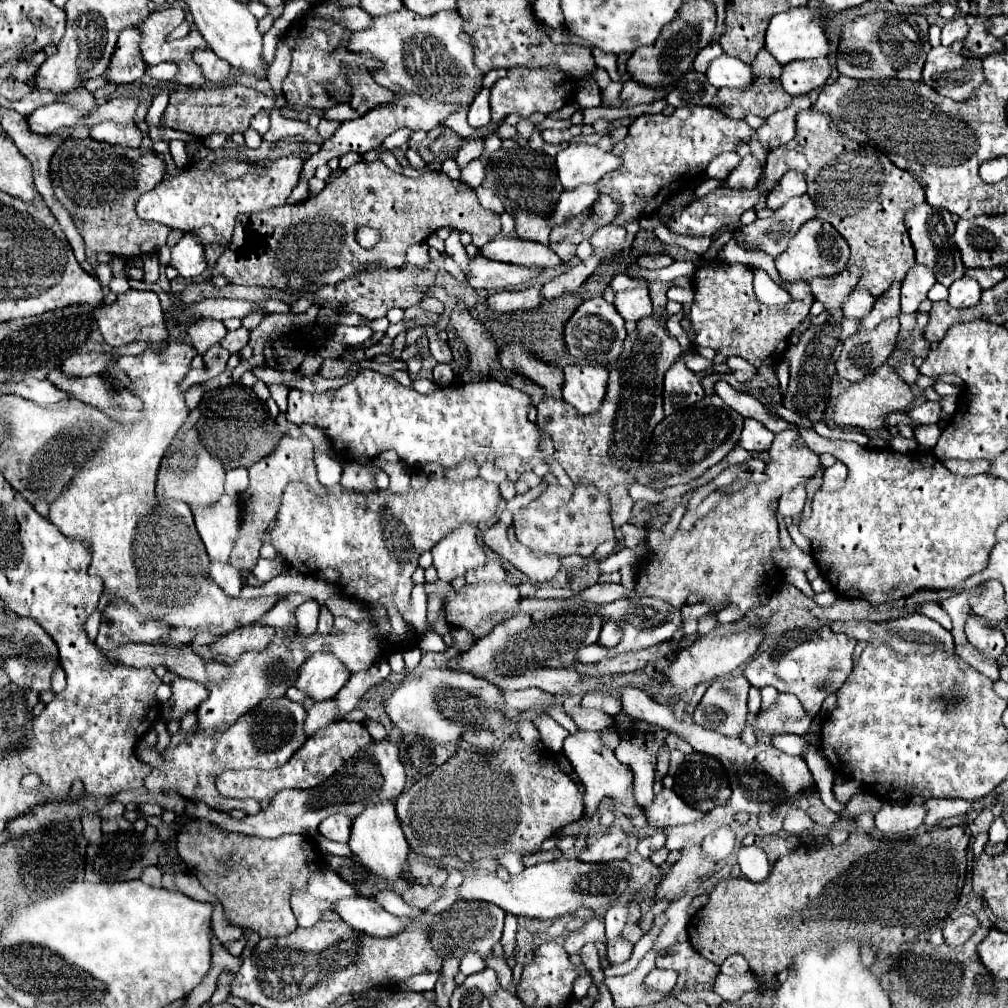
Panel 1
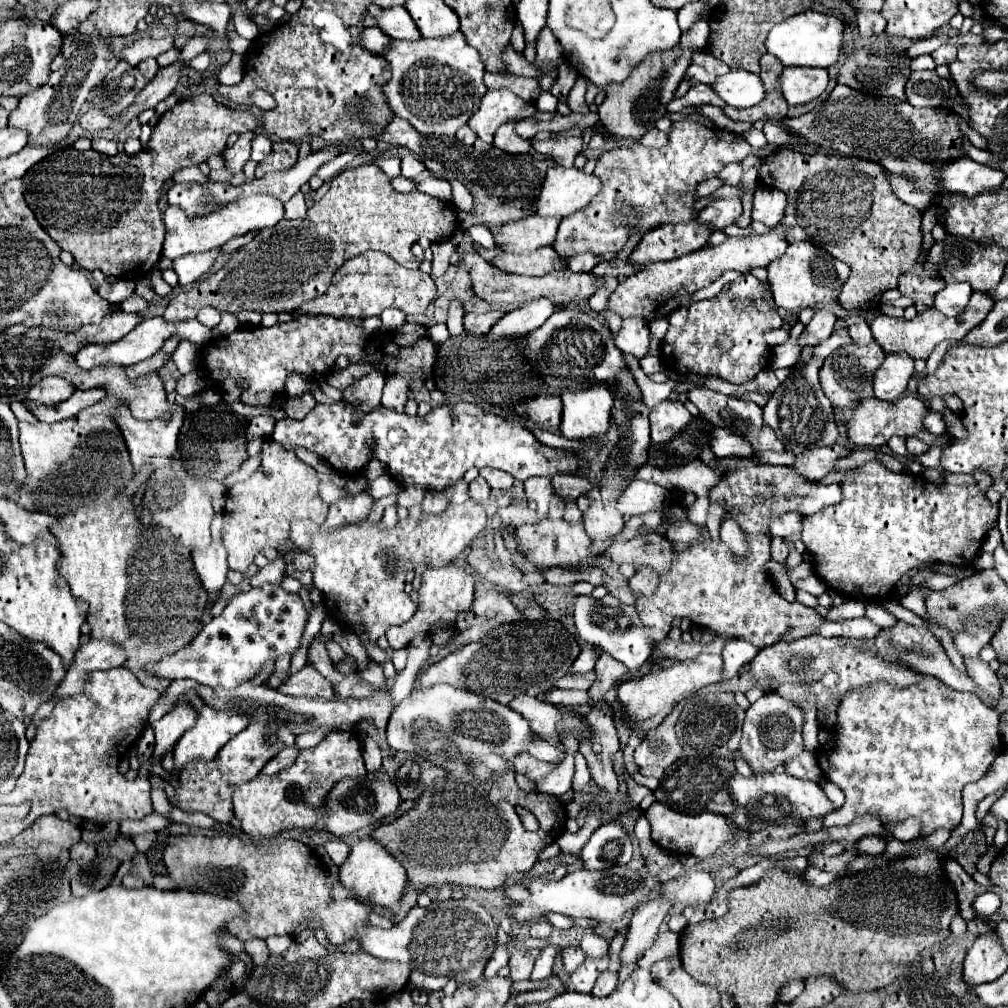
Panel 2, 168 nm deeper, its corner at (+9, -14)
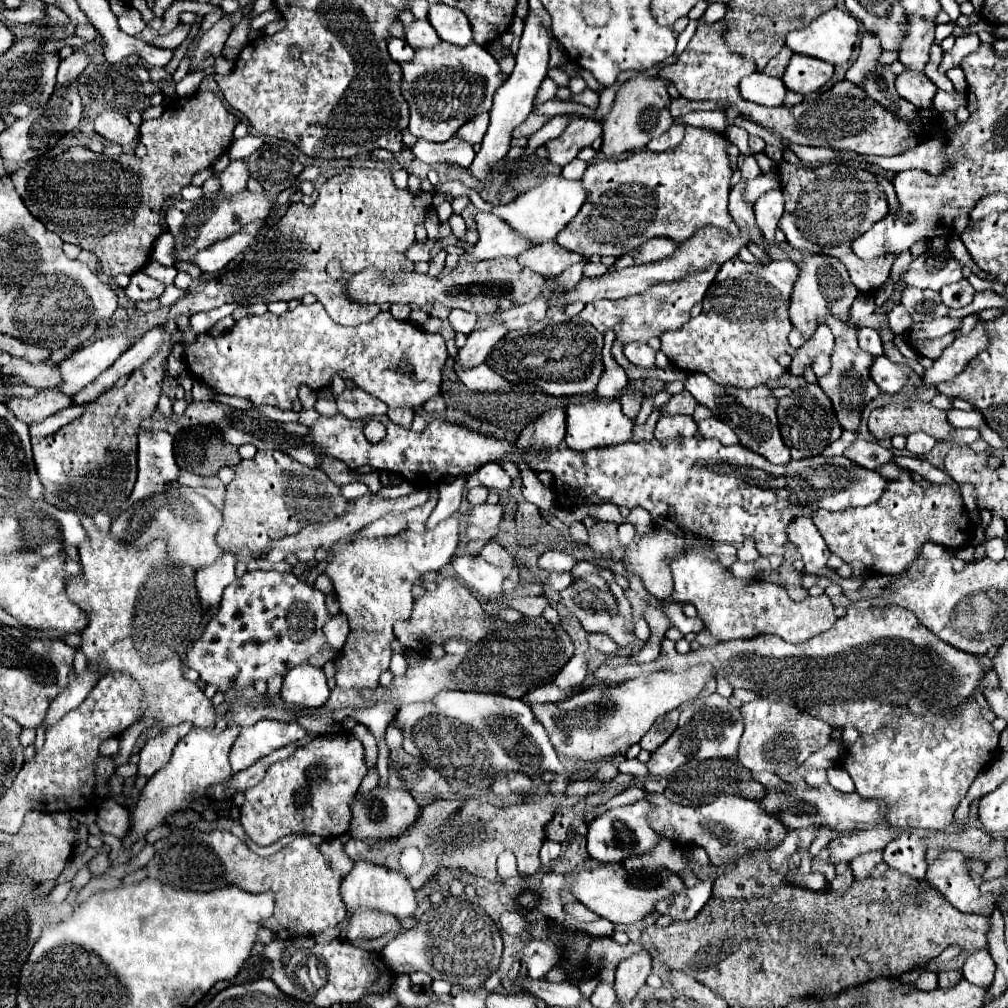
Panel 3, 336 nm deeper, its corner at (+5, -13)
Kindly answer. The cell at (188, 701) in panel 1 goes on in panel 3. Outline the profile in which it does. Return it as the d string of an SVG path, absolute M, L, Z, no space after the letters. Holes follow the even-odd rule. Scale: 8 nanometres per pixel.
M182 723L178 727L168 729L162 735L152 737L140 751L140 761L138 761L138 777L146 777L150 779L154 773L158 773L162 767L166 767L166 763L172 757L172 749L176 747L176 743L192 729L190 723Z

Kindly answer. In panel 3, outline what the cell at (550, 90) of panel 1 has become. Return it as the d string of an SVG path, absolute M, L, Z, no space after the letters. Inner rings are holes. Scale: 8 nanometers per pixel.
M478 115L470 123L466 123L466 127L460 127L456 131L456 137L470 145L476 145L476 143L482 143L486 127L488 127L488 115Z

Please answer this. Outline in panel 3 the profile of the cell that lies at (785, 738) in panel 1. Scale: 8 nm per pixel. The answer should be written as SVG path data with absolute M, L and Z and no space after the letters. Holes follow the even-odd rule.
M812 769L808 775L806 775L806 783L810 785L810 787L818 787L818 785L822 785L822 783L828 783L828 777L826 777L826 771L824 769Z

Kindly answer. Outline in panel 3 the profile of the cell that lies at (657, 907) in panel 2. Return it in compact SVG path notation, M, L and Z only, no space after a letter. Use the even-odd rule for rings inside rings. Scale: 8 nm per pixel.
M640 951L618 965L614 989L618 995L618 1003L622 1007L628 1005L630 999L634 999L634 995L646 983L646 977L650 975L650 971L652 971L652 959L648 951Z

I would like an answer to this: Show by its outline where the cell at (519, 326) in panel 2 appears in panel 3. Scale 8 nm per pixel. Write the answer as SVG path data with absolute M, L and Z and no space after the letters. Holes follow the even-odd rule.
M498 323L488 325L486 329L472 331L468 335L466 345L462 349L458 349L456 365L462 369L472 369L472 367L480 365L492 351L492 347L498 343L498 339L502 339L506 333L508 333L508 329Z

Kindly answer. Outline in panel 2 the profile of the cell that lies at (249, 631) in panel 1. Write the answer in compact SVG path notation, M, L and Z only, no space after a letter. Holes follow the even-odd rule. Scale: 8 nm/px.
M270 584L250 588L248 592L236 594L224 612L212 618L212 622L208 622L186 648L162 658L156 664L146 664L146 670L158 678L192 678L210 688L234 688L240 682L250 680L252 672L264 662L276 660L280 654L296 652L306 620L308 612L298 596Z

